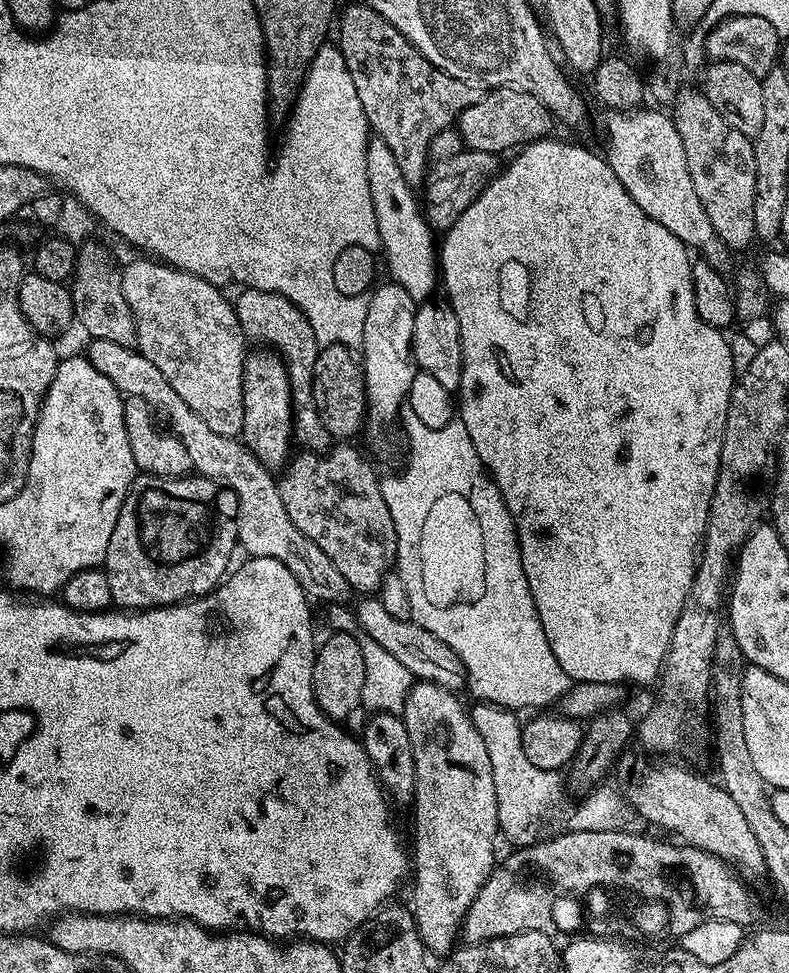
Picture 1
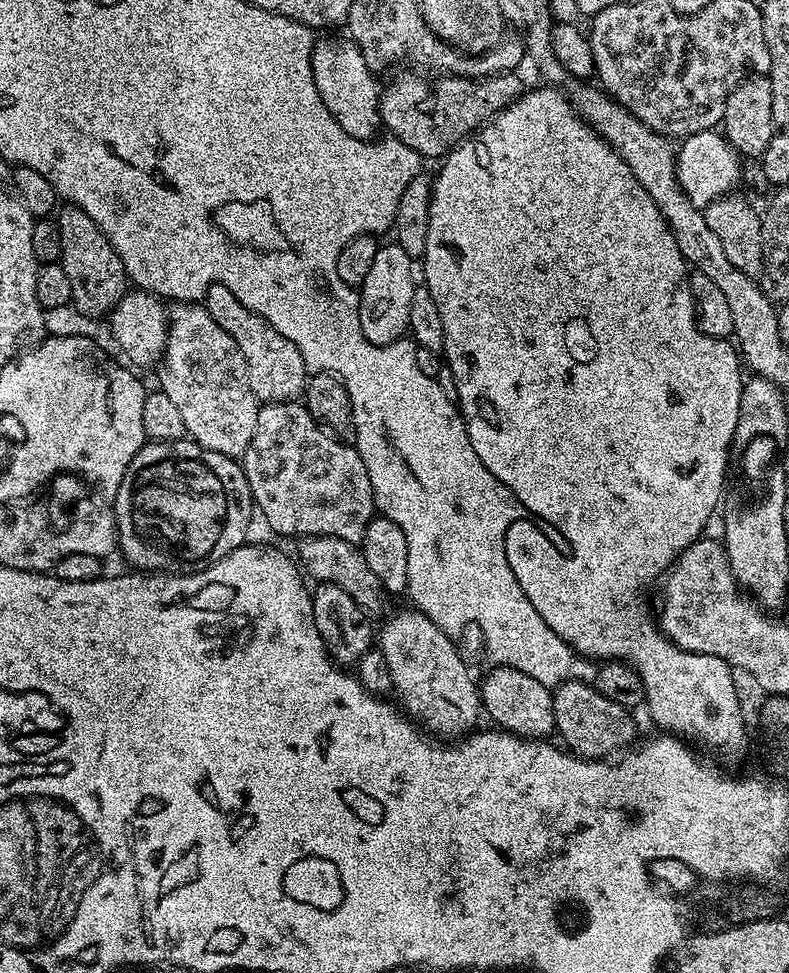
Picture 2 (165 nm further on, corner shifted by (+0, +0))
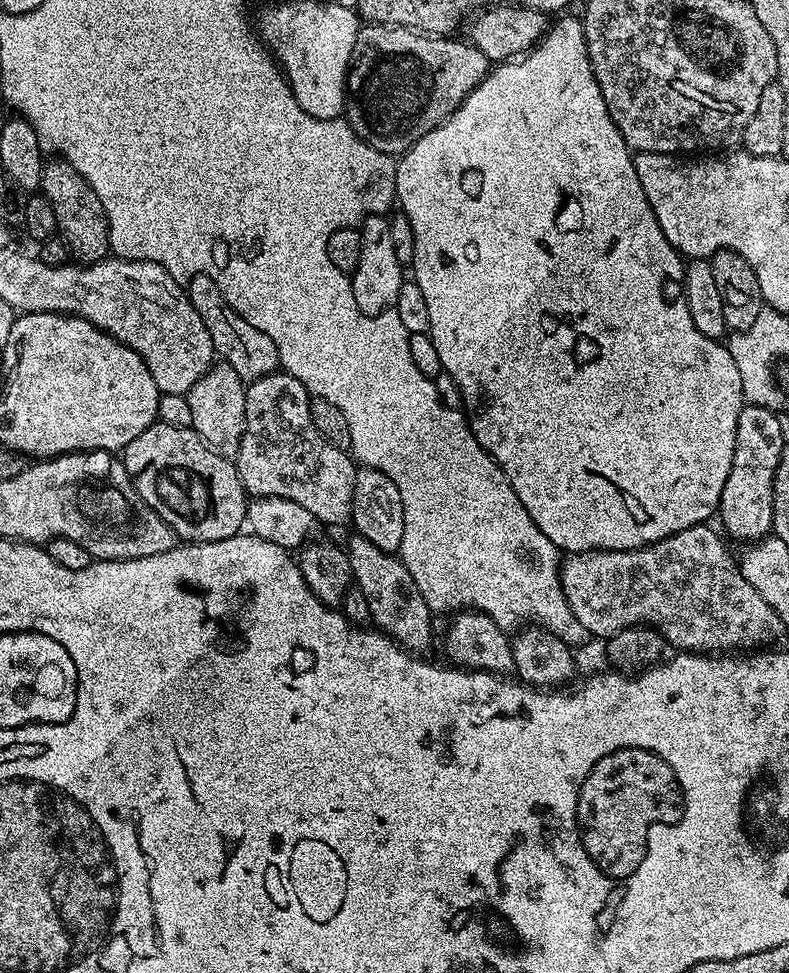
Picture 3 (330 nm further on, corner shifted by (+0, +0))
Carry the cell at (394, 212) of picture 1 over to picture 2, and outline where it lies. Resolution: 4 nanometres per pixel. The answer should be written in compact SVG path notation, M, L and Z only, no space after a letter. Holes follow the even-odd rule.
M350 38L344 40L317 39L312 46L312 73L314 86L318 86L318 94L330 110L330 114L350 134L350 138L358 138L369 142L377 139L381 131L380 93L381 85L376 85L377 77L366 66L366 58L362 58L362 50Z

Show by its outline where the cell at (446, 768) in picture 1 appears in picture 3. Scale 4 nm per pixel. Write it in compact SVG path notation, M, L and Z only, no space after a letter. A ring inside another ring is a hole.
M357 534L346 543L348 561L355 587L362 590L370 606L372 624L385 636L396 641L401 648L407 648L413 654L424 654L432 640L432 619L434 613L422 598L422 590L414 586L410 570L400 561L399 555L383 552L366 538Z

